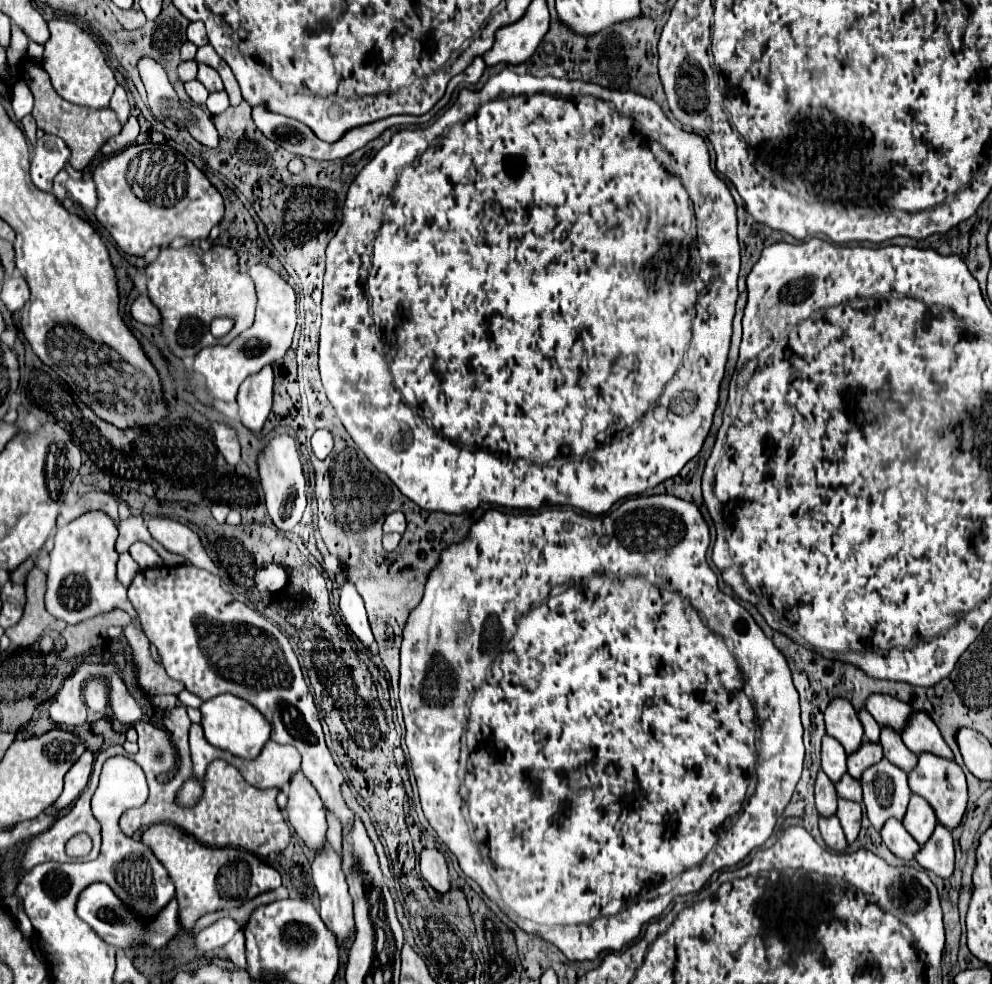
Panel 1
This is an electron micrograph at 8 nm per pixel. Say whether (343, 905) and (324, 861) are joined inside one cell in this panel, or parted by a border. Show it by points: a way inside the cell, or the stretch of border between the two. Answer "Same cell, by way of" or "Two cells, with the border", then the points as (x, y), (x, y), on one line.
Same cell, by way of (342, 901)

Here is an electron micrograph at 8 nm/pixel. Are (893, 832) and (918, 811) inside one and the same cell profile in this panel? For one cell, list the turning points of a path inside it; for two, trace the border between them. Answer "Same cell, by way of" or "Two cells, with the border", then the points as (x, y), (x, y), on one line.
Two cells, with the border (902, 821), (903, 826), (907, 829), (907, 832), (909, 832), (909, 834), (920, 844), (920, 847)

